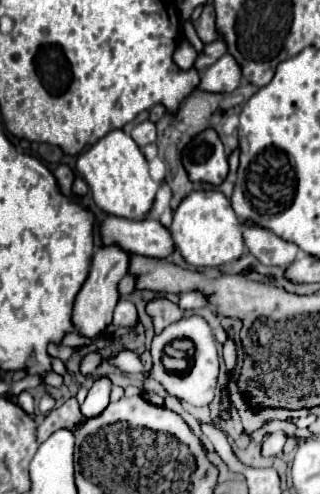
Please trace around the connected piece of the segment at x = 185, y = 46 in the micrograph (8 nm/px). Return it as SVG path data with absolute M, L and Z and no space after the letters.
M186 40L181 41L173 54L173 60L182 70L188 70L193 66L195 61L196 50Z

